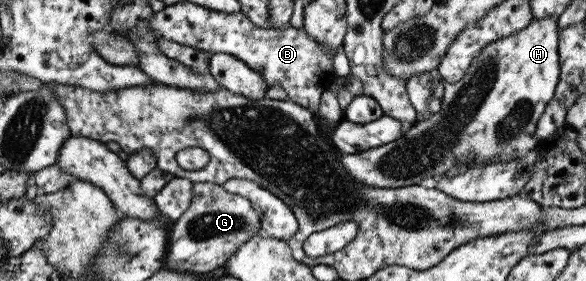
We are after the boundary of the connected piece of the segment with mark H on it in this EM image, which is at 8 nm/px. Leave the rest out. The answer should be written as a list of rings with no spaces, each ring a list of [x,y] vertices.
[[[558,16],[537,18],[523,30],[494,40],[485,46],[472,61],[463,78],[455,83],[447,83],[440,74],[444,94],[440,110],[424,120],[416,120],[408,132],[388,144],[372,147],[356,154],[339,152],[343,167],[349,175],[369,187],[395,189],[418,185],[428,176],[441,176],[453,171],[455,166],[465,162],[485,161],[492,163],[508,162],[522,158],[540,144],[534,134],[537,122],[544,109],[553,99],[560,74]]]

